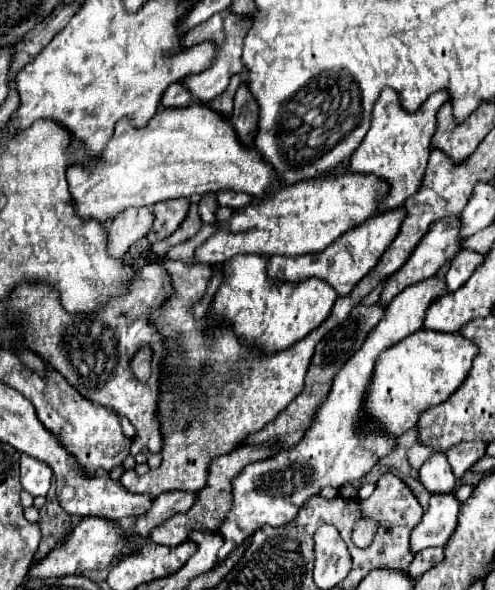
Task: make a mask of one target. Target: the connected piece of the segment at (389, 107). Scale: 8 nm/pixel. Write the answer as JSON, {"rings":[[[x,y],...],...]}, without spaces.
{"rings":[[[384,89],[378,103],[374,105],[370,117],[370,131],[366,133],[360,147],[348,161],[350,173],[368,173],[388,183],[386,199],[382,201],[384,209],[402,207],[402,203],[418,191],[422,185],[424,169],[430,155],[430,139],[436,129],[436,113],[446,103],[446,91],[438,91],[428,97],[428,101],[416,111],[406,113],[398,107],[398,95],[392,89]]]}

